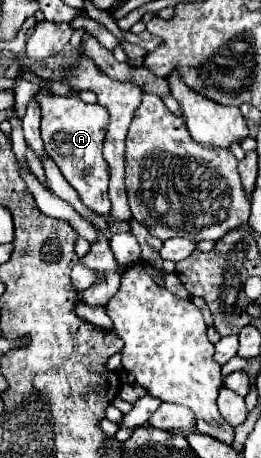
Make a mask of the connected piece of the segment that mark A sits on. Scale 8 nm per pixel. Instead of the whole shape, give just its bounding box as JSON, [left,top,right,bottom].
[38,94,110,216]

